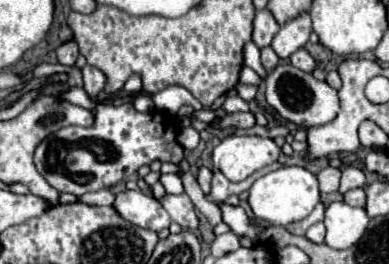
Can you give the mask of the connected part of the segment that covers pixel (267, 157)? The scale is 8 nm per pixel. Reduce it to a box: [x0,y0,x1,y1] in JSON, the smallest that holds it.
[212,135,280,181]

